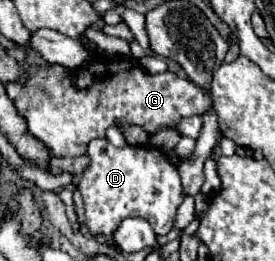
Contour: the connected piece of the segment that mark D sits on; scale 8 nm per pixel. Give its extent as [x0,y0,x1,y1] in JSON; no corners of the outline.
[78,140,184,236]

